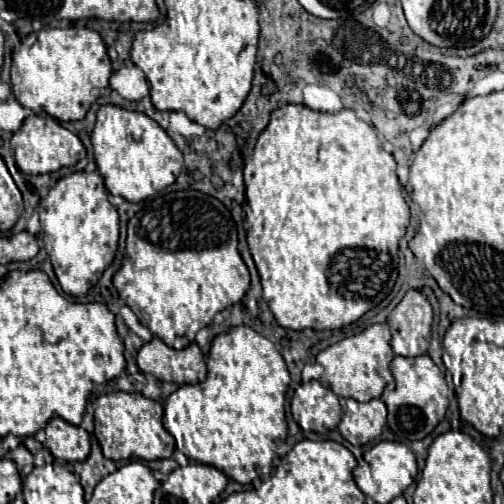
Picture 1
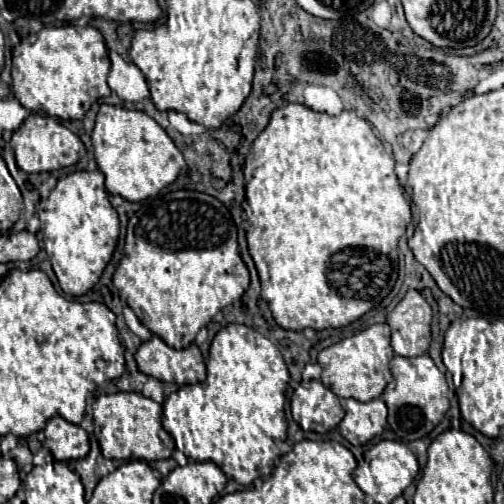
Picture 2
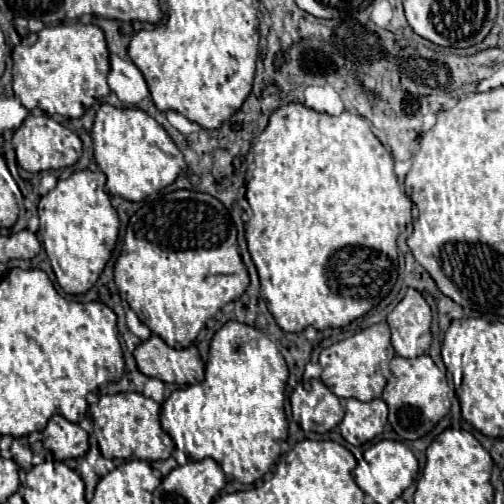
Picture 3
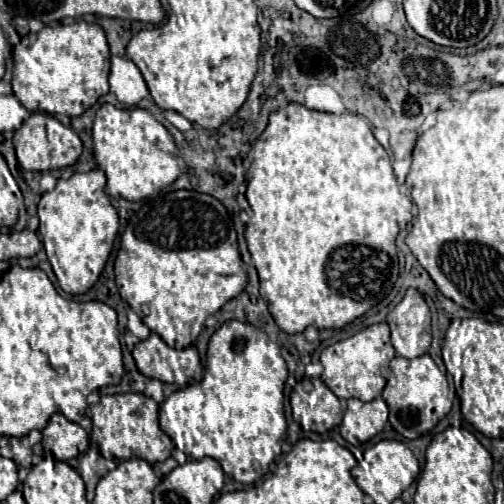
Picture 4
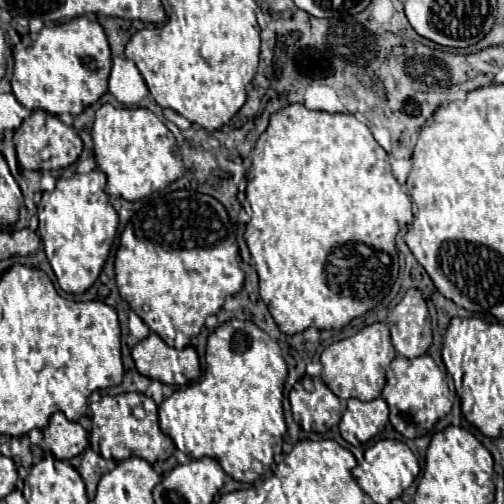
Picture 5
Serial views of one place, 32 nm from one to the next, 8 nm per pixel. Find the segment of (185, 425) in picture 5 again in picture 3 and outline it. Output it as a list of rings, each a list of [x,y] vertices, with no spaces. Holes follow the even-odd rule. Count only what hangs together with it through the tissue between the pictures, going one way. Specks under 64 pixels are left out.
[[[226,322],[210,342],[210,358],[206,362],[206,378],[200,384],[174,390],[162,404],[160,422],[172,436],[174,444],[190,460],[212,458],[220,464],[224,474],[240,484],[252,484],[270,474],[274,460],[280,454],[280,443],[286,440],[286,414],[284,414],[284,388],[288,382],[286,362],[272,340],[260,330]]]

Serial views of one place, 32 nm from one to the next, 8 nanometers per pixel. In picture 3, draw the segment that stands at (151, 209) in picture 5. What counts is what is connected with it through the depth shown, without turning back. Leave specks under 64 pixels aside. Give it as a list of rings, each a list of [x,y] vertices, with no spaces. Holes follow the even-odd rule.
[[[194,190],[166,192],[140,202],[128,222],[124,248],[114,268],[114,284],[120,298],[126,300],[136,316],[170,348],[180,350],[190,346],[204,328],[206,320],[212,318],[224,304],[238,300],[250,284],[248,270],[238,254],[236,226],[230,212],[214,196]]]

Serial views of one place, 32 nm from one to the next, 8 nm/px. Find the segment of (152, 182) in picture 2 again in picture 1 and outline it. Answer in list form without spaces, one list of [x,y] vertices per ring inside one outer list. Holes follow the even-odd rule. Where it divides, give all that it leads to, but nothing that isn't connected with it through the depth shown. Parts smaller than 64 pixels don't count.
[[[100,106],[96,126],[92,130],[94,158],[98,172],[110,194],[122,196],[128,202],[142,202],[162,188],[170,186],[184,170],[182,152],[174,146],[172,138],[146,114],[126,110],[120,106]]]

